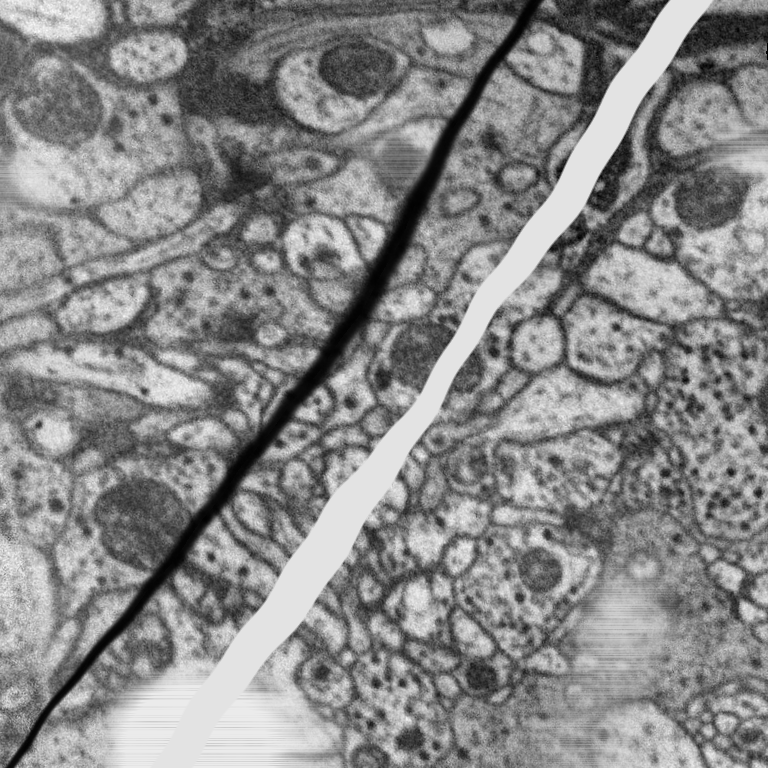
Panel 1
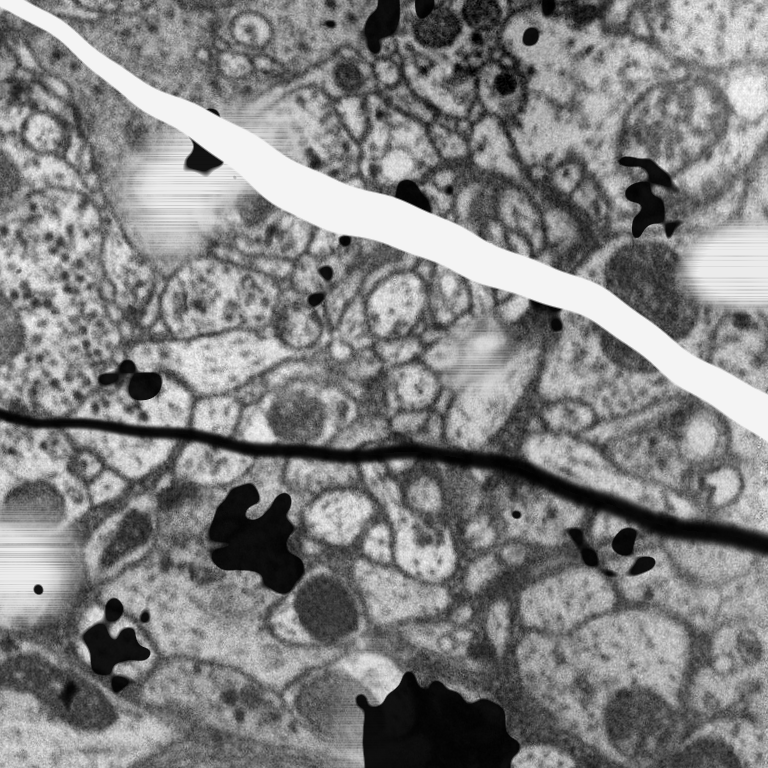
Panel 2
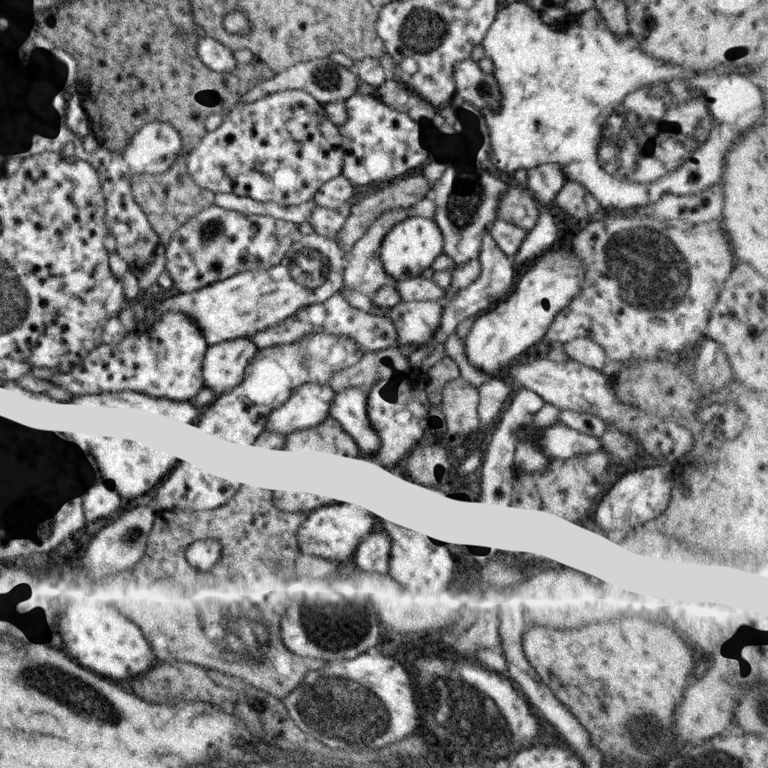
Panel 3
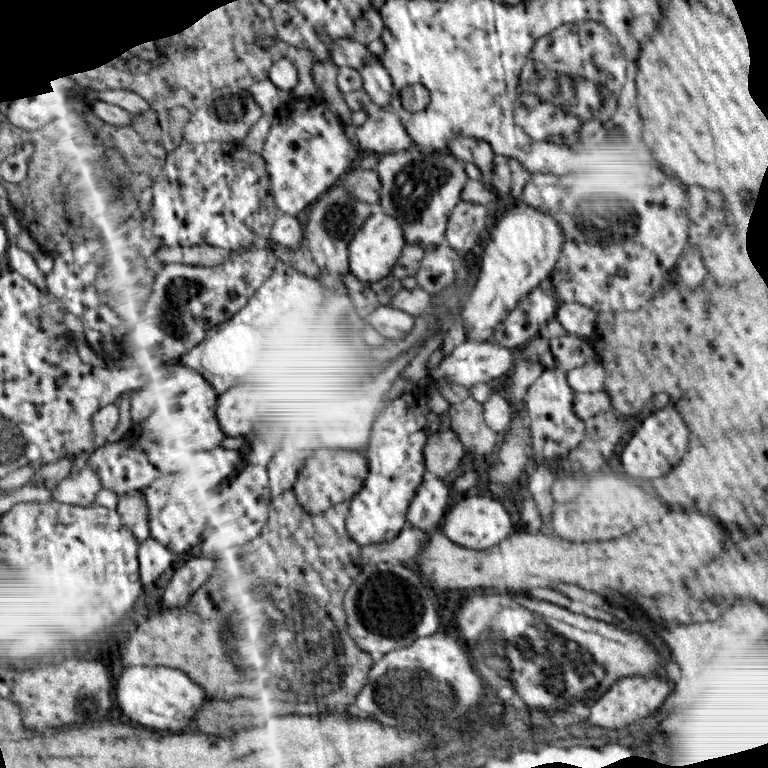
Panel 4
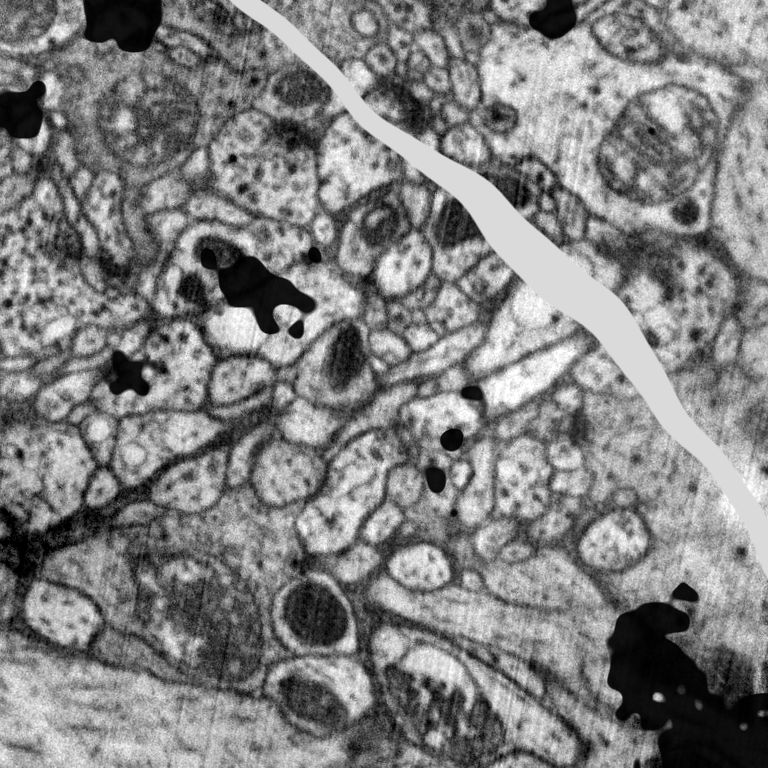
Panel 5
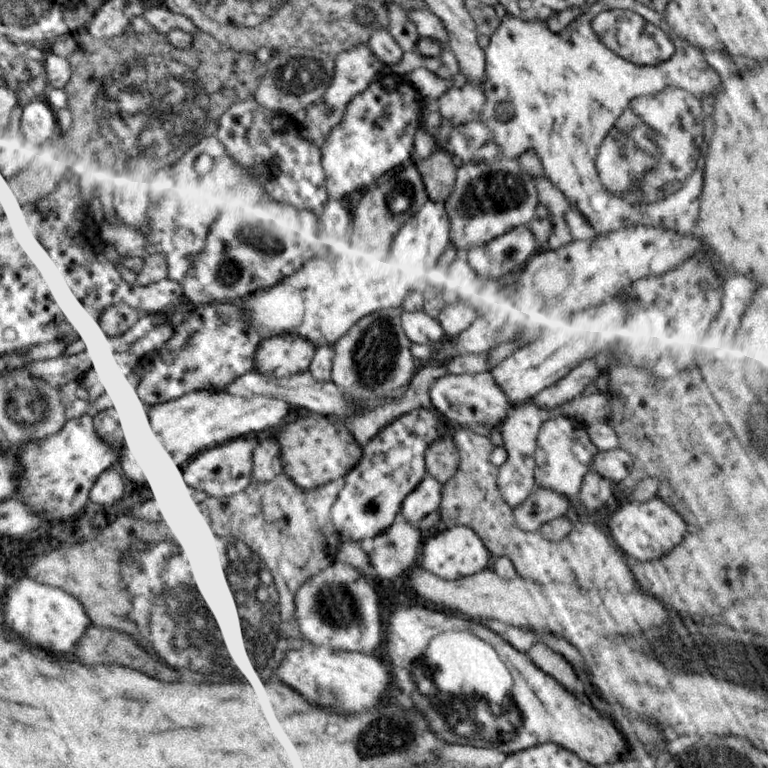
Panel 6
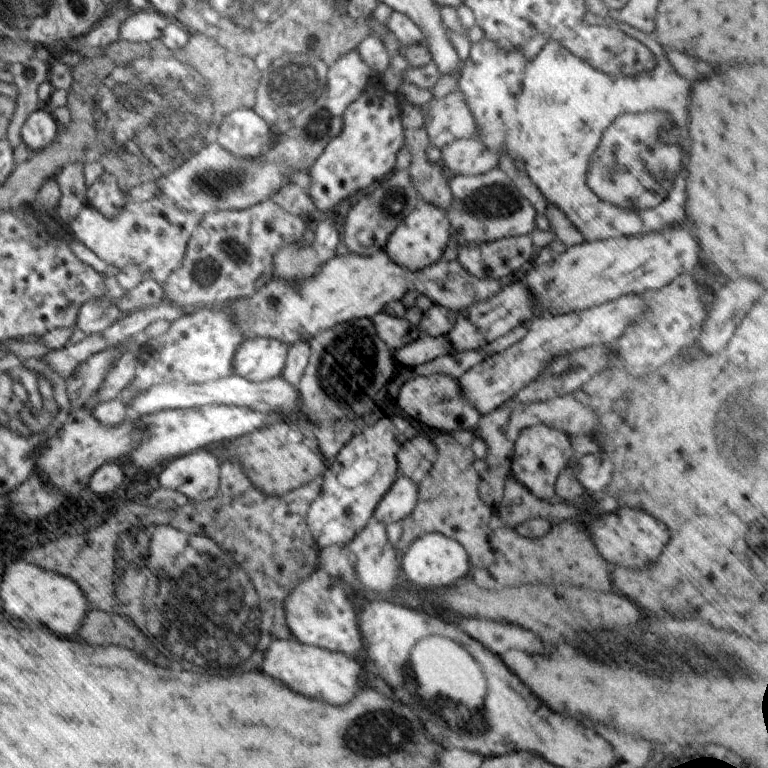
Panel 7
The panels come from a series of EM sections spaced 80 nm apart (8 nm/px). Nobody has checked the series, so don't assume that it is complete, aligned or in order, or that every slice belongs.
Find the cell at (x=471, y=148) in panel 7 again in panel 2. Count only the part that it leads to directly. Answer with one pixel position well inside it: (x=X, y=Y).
(x=452, y=147)

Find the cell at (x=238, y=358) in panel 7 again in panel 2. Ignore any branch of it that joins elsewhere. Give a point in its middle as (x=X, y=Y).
(x=214, y=418)

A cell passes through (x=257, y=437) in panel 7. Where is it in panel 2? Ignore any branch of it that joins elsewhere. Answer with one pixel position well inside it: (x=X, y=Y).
(x=318, y=470)

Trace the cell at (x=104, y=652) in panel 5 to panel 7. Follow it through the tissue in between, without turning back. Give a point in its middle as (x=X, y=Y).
(x=99, y=628)

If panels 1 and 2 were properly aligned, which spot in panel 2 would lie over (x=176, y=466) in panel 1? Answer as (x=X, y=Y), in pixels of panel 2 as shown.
(x=594, y=378)

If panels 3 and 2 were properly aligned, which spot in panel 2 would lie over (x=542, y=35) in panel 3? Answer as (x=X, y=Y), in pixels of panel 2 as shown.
(x=557, y=26)

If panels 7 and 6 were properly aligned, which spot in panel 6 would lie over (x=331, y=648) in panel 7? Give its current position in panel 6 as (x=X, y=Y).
(x=343, y=649)

